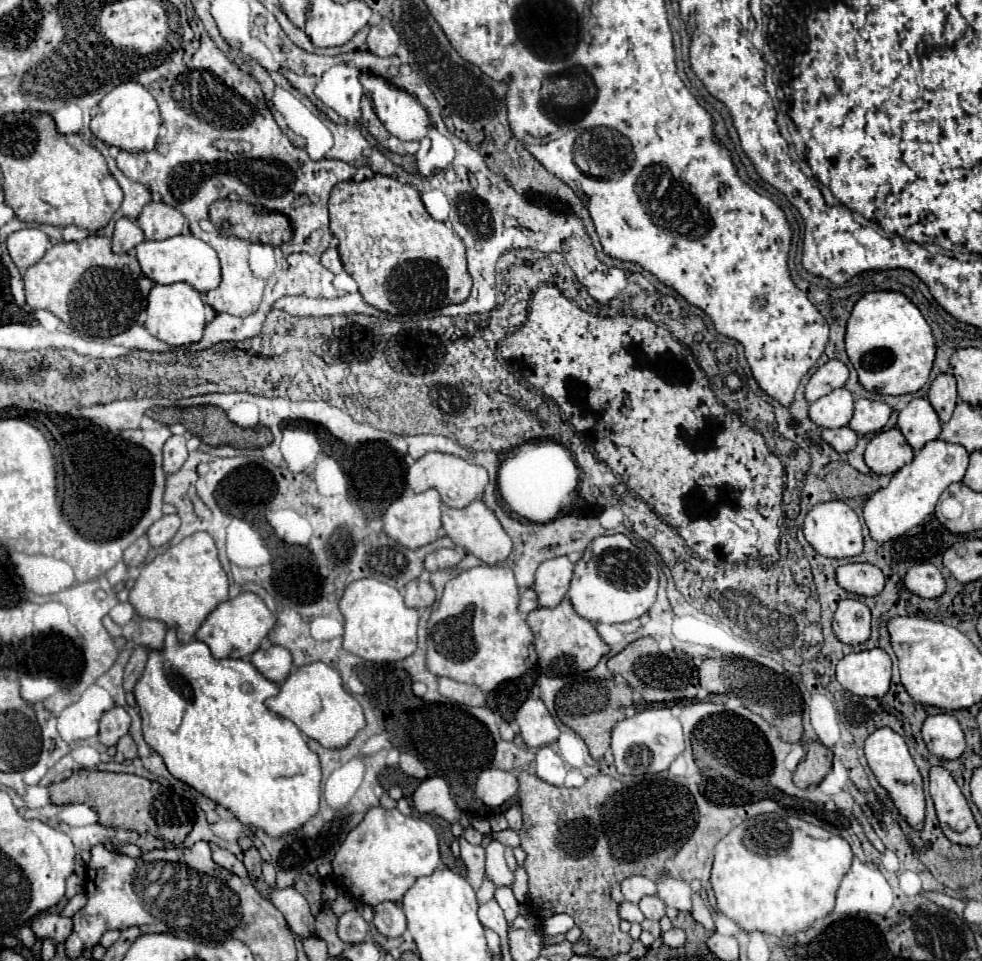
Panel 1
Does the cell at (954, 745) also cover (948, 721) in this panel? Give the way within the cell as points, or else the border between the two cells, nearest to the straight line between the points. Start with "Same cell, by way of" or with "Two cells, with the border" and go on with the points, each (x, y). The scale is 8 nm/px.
Same cell, by way of (951, 733)

